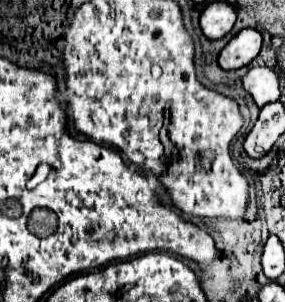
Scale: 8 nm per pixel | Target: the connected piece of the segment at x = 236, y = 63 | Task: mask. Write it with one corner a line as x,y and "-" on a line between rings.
241,29
219,53
217,63
221,69
241,69
249,65
261,49
261,33
257,29

